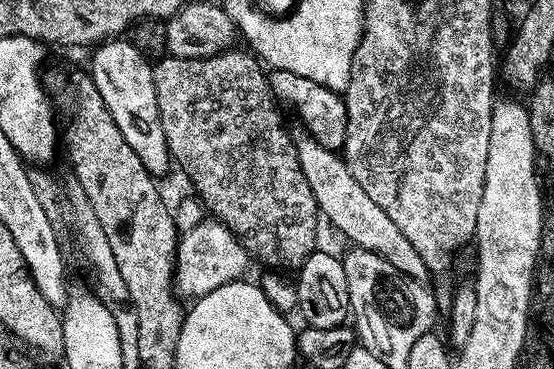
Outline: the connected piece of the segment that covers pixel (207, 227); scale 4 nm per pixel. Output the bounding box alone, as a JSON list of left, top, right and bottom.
[173,220,251,300]

